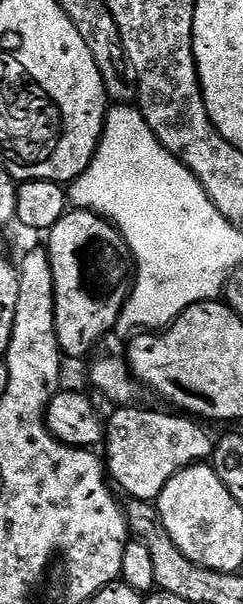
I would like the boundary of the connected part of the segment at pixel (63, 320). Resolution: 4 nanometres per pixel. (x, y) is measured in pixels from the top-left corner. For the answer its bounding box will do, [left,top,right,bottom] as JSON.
[45,209,135,358]

